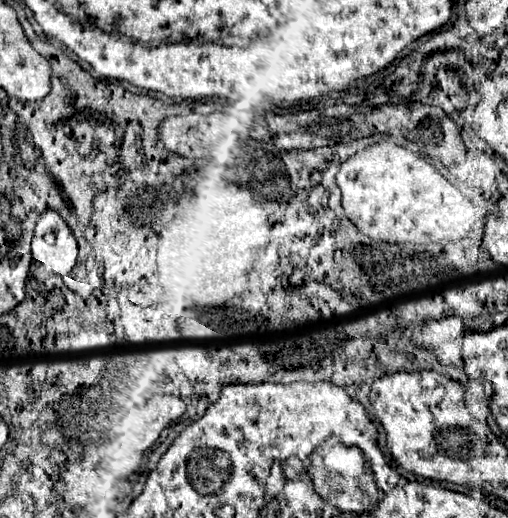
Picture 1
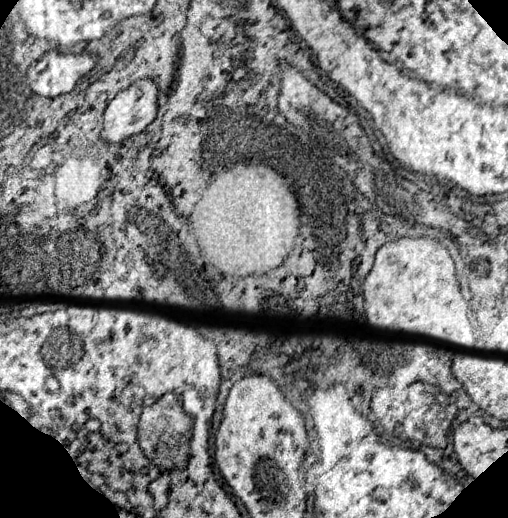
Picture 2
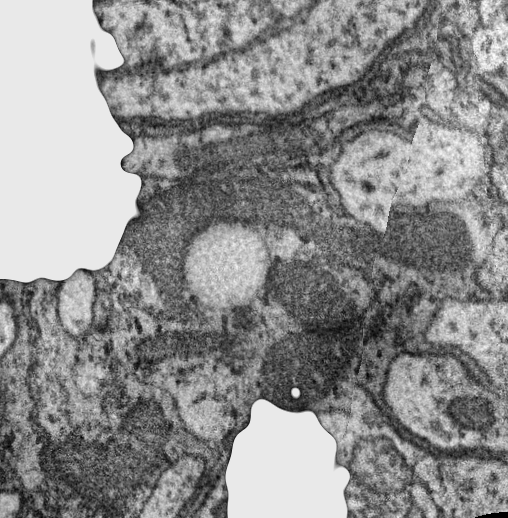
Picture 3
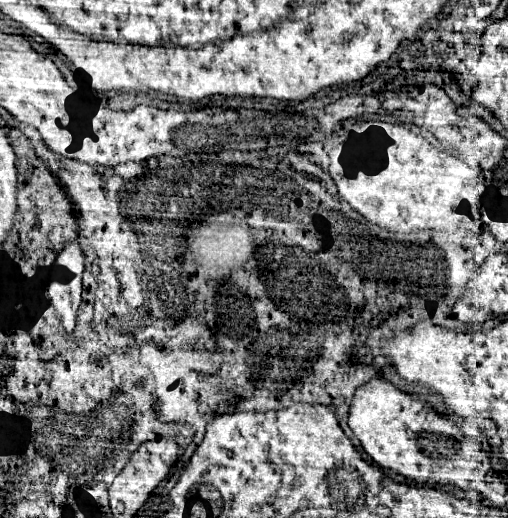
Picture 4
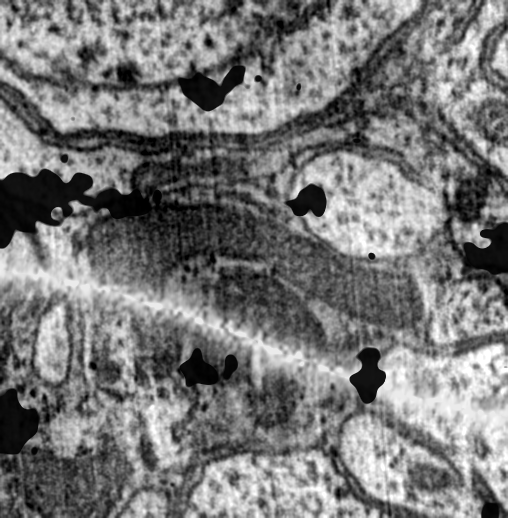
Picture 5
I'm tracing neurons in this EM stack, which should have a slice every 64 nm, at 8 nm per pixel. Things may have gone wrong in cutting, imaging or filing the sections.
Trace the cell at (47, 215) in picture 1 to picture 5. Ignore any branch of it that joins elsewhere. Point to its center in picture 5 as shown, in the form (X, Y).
(51, 361)

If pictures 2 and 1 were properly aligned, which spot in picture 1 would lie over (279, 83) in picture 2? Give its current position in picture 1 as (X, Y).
(151, 137)

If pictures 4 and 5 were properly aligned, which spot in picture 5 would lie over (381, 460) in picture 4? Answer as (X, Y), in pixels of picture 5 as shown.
(377, 494)

